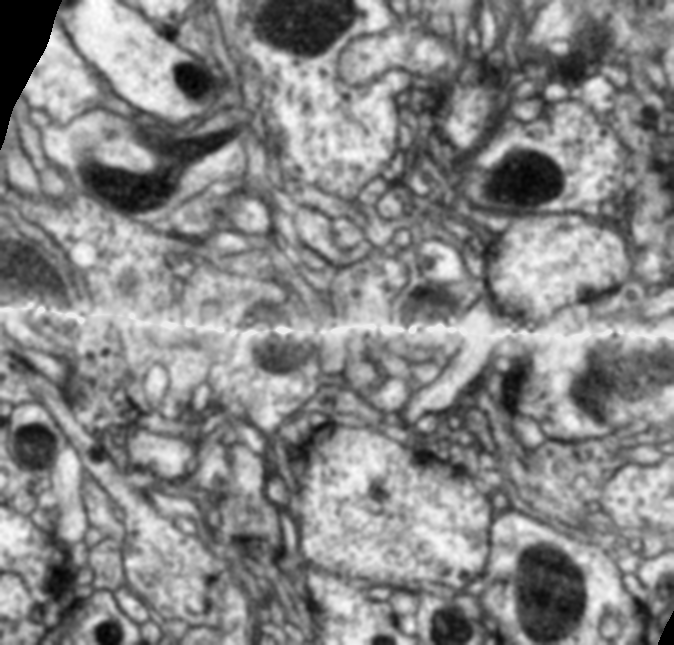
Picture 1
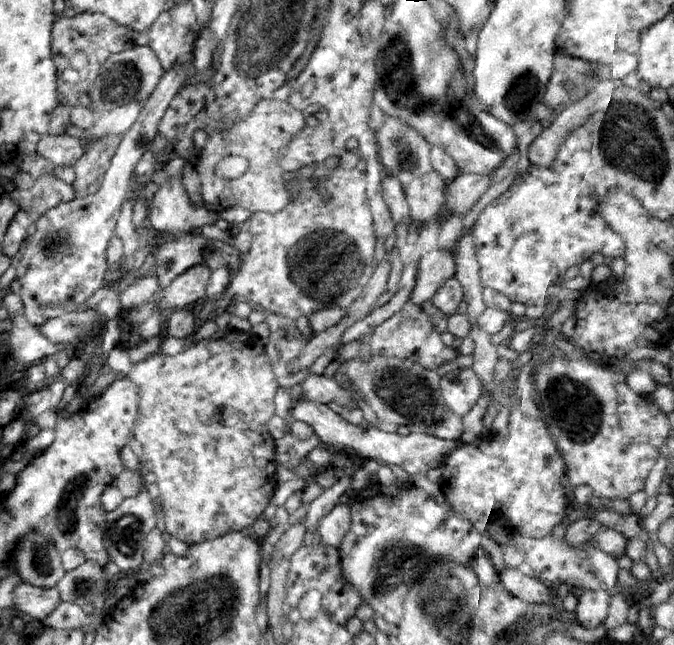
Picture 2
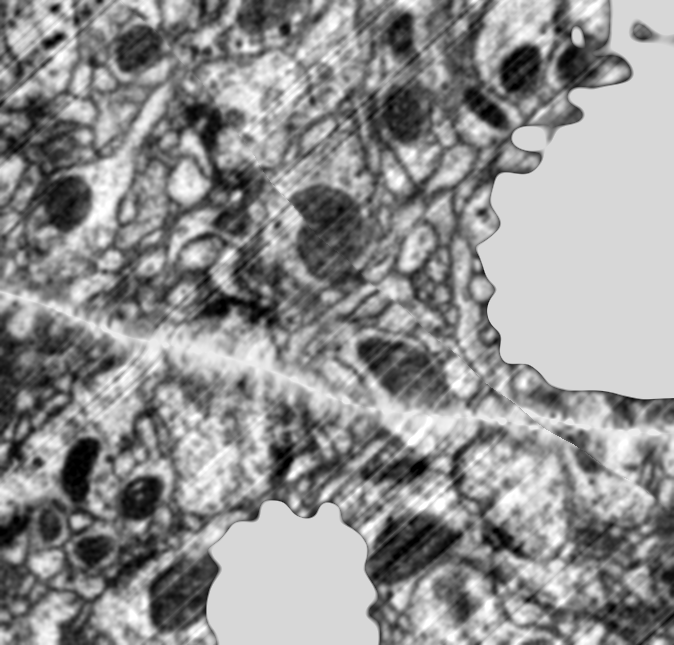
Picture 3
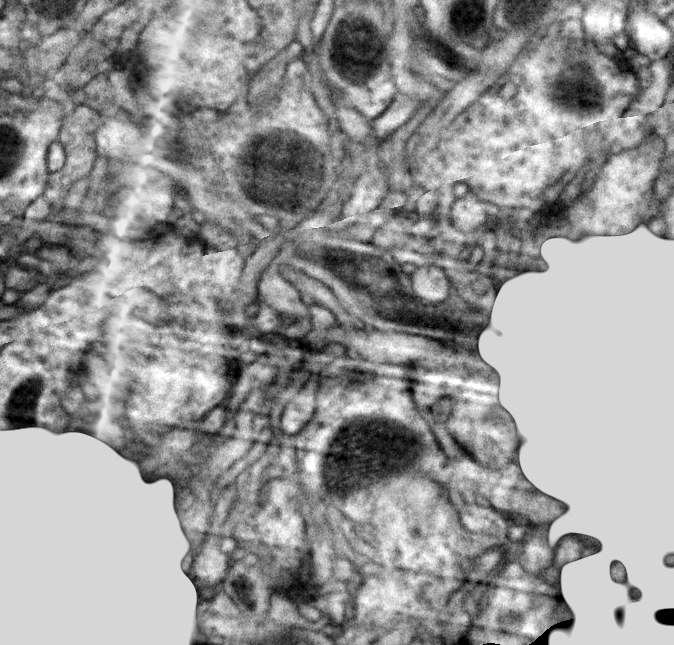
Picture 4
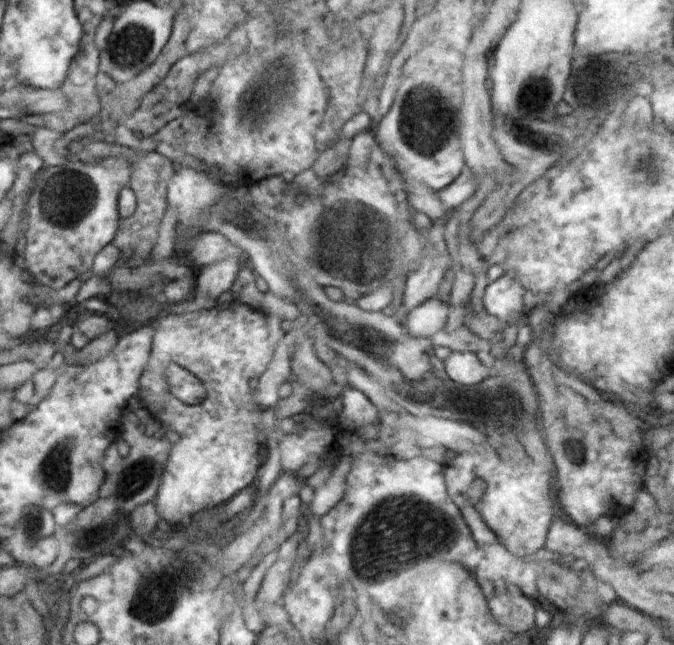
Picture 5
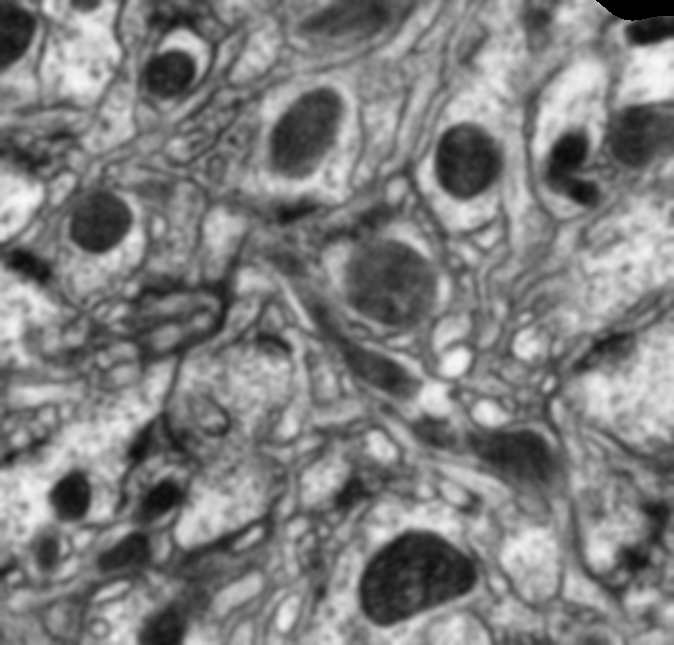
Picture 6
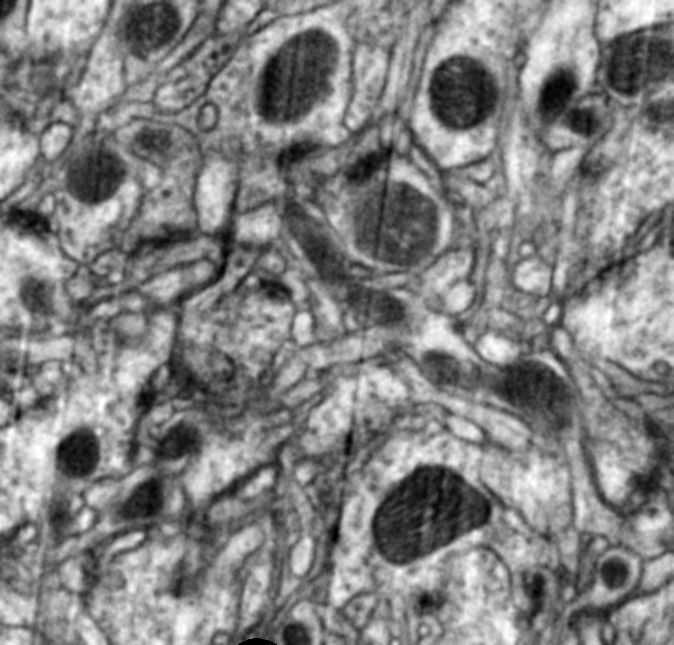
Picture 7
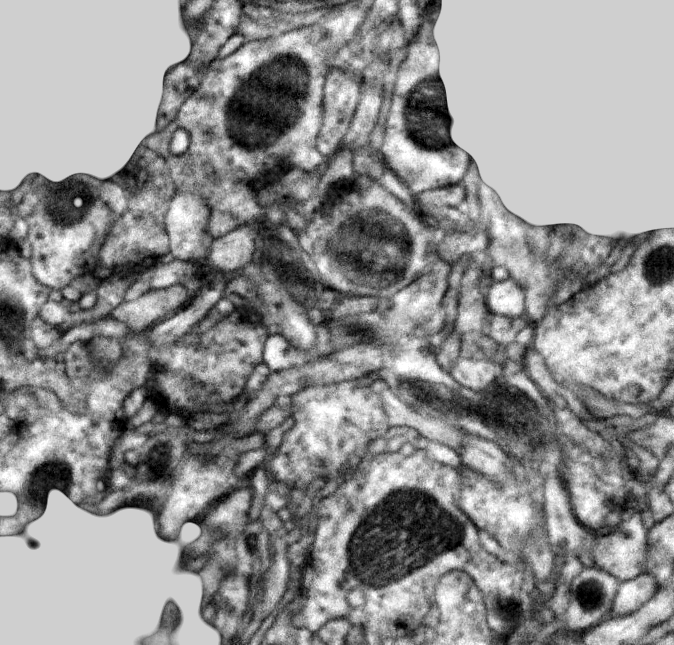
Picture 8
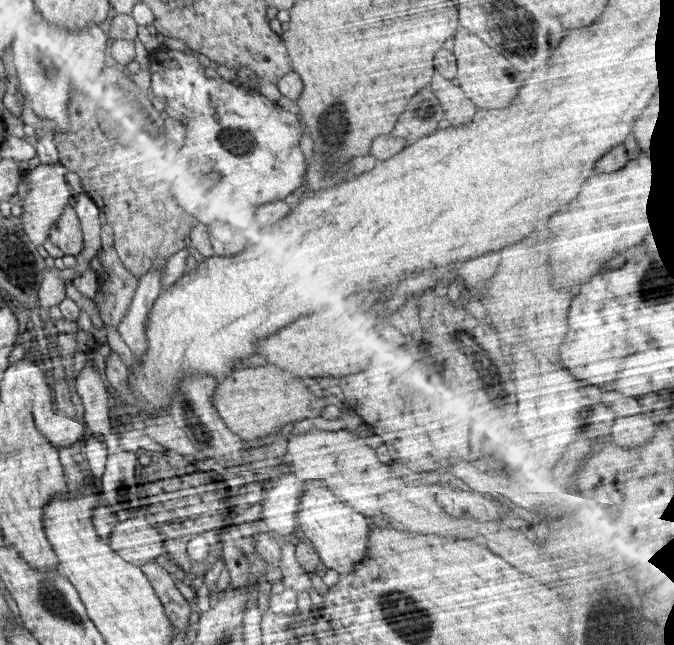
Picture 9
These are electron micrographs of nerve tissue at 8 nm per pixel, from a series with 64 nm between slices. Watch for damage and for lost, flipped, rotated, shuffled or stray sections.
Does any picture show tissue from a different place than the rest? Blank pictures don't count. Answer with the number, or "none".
9

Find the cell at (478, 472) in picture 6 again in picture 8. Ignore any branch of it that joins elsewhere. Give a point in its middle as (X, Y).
(481, 456)

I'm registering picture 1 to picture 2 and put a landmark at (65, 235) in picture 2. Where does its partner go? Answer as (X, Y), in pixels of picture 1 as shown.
(152, 561)

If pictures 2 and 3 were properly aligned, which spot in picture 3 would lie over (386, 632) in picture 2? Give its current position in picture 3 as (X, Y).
(387, 615)

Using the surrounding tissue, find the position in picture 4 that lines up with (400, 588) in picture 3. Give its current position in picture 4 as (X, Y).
(354, 495)

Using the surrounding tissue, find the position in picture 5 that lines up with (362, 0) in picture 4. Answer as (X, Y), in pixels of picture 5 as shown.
(431, 72)

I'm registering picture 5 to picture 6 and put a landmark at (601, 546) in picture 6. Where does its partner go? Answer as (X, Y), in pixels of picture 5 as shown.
(585, 495)

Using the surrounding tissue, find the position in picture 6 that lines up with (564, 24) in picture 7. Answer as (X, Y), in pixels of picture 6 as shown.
(576, 95)

